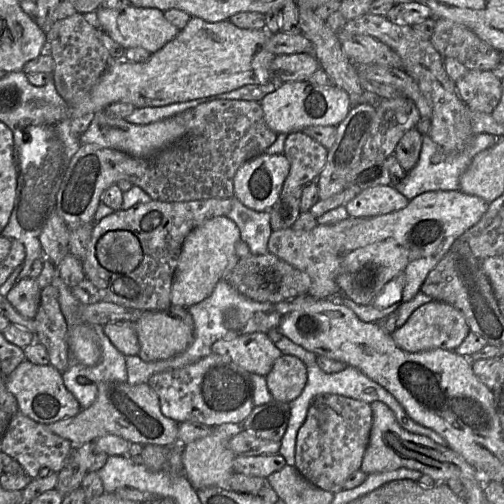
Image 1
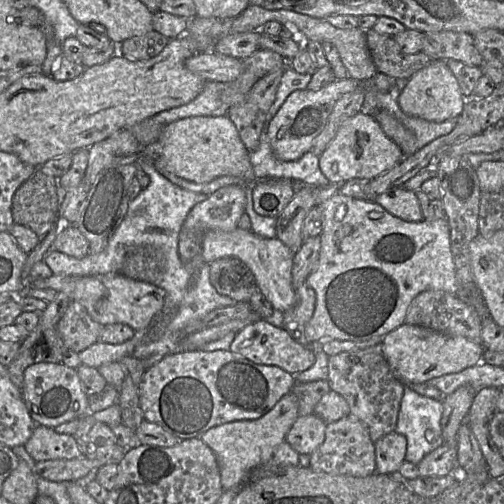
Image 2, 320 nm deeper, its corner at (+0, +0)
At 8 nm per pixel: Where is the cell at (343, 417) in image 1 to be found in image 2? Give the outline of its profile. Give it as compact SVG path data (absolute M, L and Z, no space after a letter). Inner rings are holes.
M352 416L328 423L323 443L310 455L309 467L331 475L367 477L376 472L375 447L368 428Z

